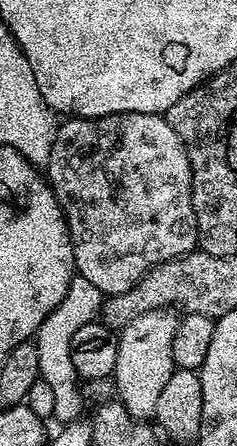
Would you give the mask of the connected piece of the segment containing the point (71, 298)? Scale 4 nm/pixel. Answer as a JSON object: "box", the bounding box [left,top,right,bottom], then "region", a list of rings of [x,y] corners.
{"box":[33,275,105,425],"region":[[[74,275],[67,294],[55,310],[51,310],[47,318],[40,323],[39,330],[34,336],[33,343],[39,354],[39,378],[47,382],[54,393],[54,411],[52,419],[60,425],[76,423],[82,416],[81,410],[85,406],[81,384],[77,371],[71,361],[71,343],[78,328],[94,323],[100,315],[101,305],[105,297],[97,286],[92,285],[87,278]]]}

